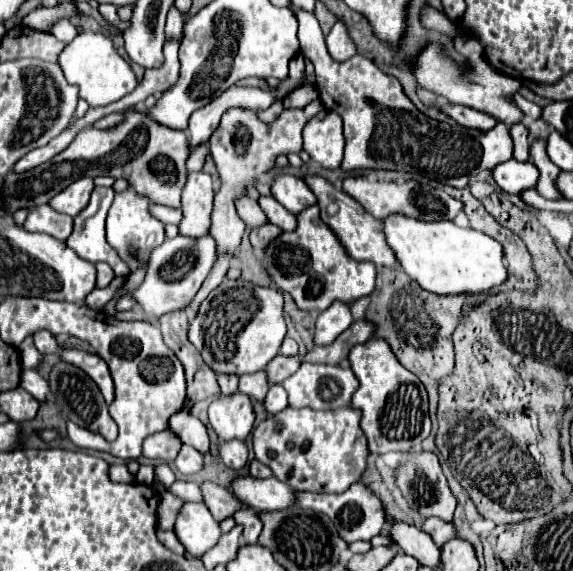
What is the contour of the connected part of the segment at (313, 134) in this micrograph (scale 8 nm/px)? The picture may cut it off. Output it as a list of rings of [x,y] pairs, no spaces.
[[[332,110],[318,112],[304,128],[304,150],[324,168],[340,168],[344,152],[342,118]]]

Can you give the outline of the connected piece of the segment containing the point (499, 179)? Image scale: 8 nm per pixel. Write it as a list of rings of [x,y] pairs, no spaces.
[[[512,158],[494,168],[494,180],[504,192],[520,194],[524,190],[536,188],[538,168],[532,162],[518,162]]]

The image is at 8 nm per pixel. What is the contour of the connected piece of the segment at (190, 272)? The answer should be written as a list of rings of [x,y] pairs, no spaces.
[[[178,234],[176,238],[164,240],[156,250],[152,250],[144,282],[138,288],[126,292],[126,296],[134,298],[150,318],[158,318],[166,312],[186,308],[210,274],[216,260],[218,246],[210,234],[206,234],[204,238],[182,238],[182,234]]]

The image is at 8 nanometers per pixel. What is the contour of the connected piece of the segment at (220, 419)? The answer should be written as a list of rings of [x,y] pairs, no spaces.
[[[242,392],[218,396],[210,404],[208,414],[212,428],[222,440],[232,440],[232,438],[244,440],[250,434],[256,418],[250,398]]]

